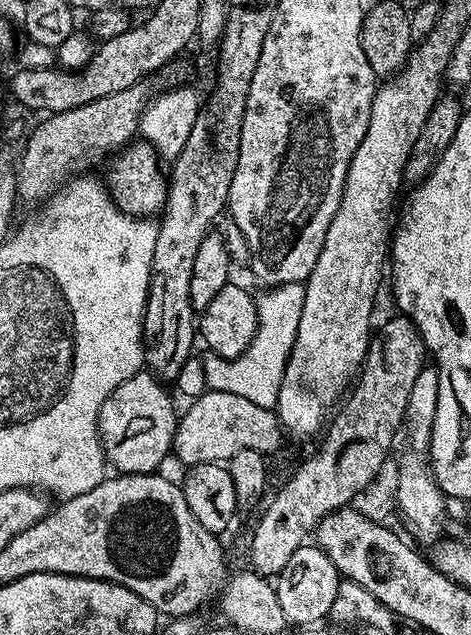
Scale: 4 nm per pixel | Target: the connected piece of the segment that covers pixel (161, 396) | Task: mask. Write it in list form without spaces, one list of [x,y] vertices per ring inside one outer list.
[[[141,369],[131,375],[102,405],[96,419],[96,429],[100,432],[100,447],[104,458],[122,475],[151,475],[164,458],[169,458],[172,442],[176,436],[178,407],[172,404],[163,382],[151,371]]]

